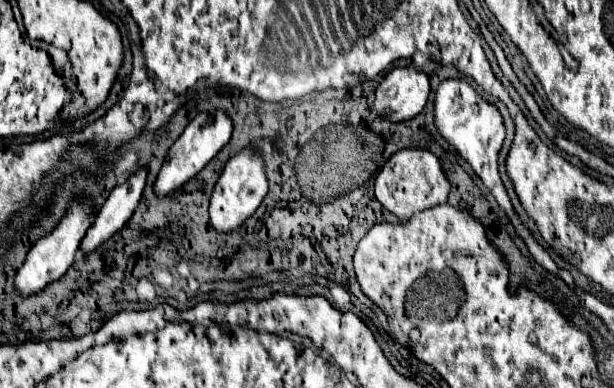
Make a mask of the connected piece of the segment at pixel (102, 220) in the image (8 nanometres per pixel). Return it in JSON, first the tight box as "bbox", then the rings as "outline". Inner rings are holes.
{"bbox":[80,167,148,253],"outline":[[[140,167],[124,183],[112,189],[110,197],[98,211],[92,227],[88,229],[86,237],[82,239],[82,245],[80,245],[82,253],[92,253],[98,245],[102,245],[102,241],[110,239],[118,229],[122,229],[122,225],[130,219],[130,215],[134,213],[142,197],[146,175],[148,175],[148,169]]]}

